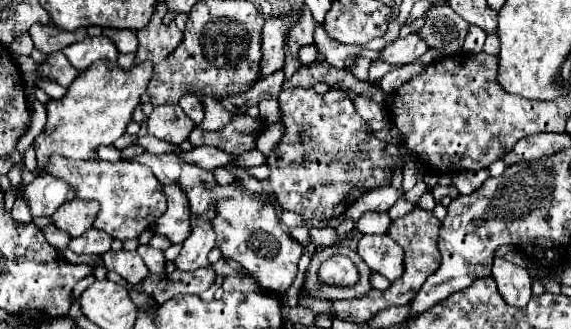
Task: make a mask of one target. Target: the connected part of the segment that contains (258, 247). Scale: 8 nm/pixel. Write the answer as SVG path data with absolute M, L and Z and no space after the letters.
M143 153L137 157L131 157L131 161L141 163L151 167L159 183L179 183L181 191L187 195L191 213L201 215L209 205L217 207L217 217L213 221L215 233L217 233L217 247L221 249L225 259L237 261L243 269L255 277L255 281L275 293L285 293L289 285L293 283L297 275L297 261L305 251L305 245L299 241L293 241L279 225L277 213L273 207L267 207L265 193L253 195L251 191L241 193L235 185L229 187L217 187L211 171L189 165L175 157L175 153L167 155L153 155L153 153Z

